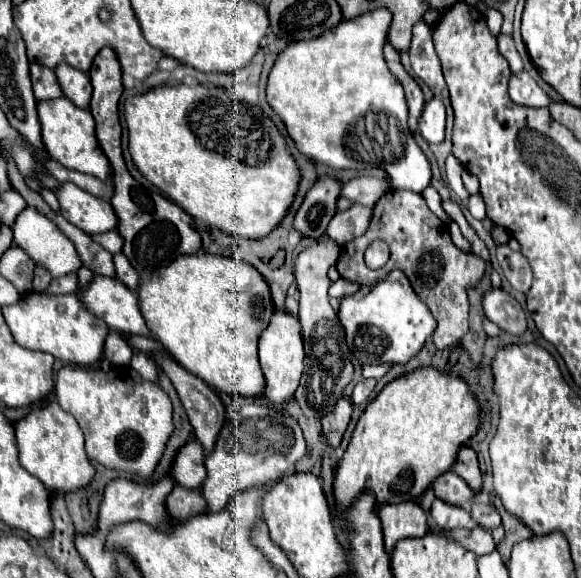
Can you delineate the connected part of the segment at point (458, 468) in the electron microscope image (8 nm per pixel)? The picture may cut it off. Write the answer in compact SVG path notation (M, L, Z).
M463 446L459 450L459 456L457 456L453 470L471 486L473 492L481 490L483 480L481 480L481 470L479 470L479 460L477 460L477 454L475 454L473 448Z

